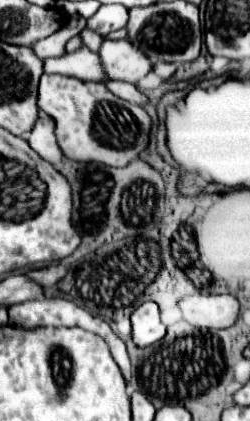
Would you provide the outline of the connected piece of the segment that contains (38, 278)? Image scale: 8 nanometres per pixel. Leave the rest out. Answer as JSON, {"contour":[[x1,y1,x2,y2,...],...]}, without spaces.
{"contour":[[51,264,41,270,31,270,27,276,45,288,53,288,59,280,63,280,67,276,67,270,69,270,69,266,65,266,65,264]]}

